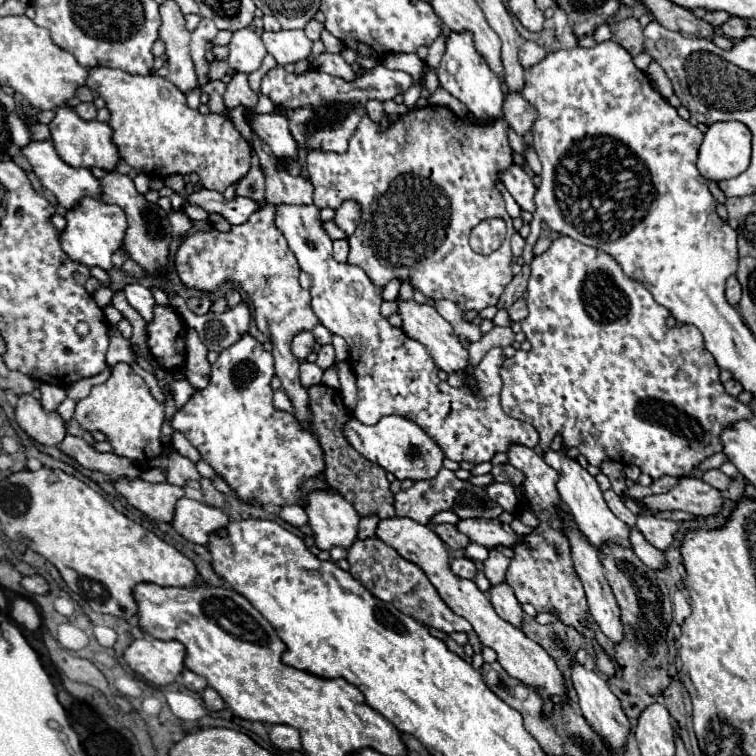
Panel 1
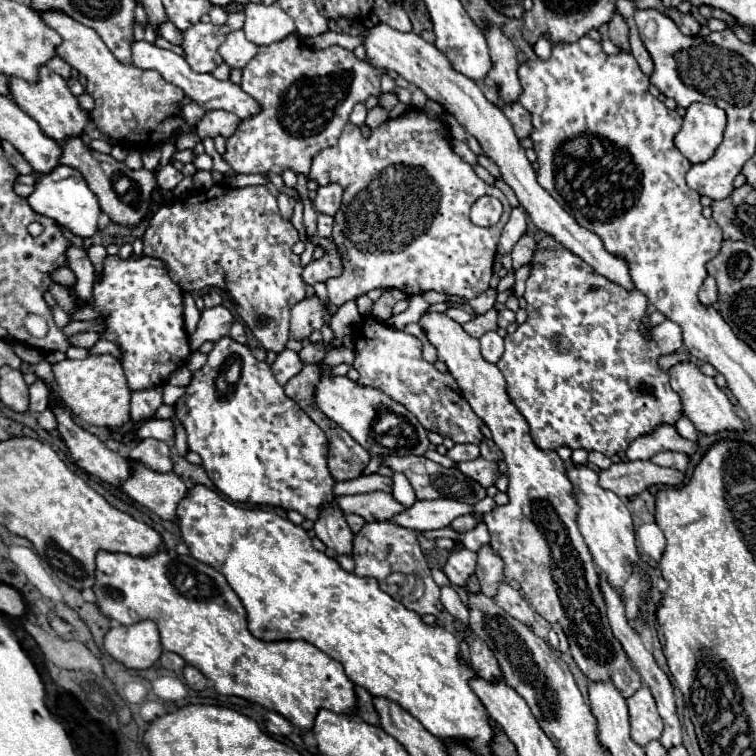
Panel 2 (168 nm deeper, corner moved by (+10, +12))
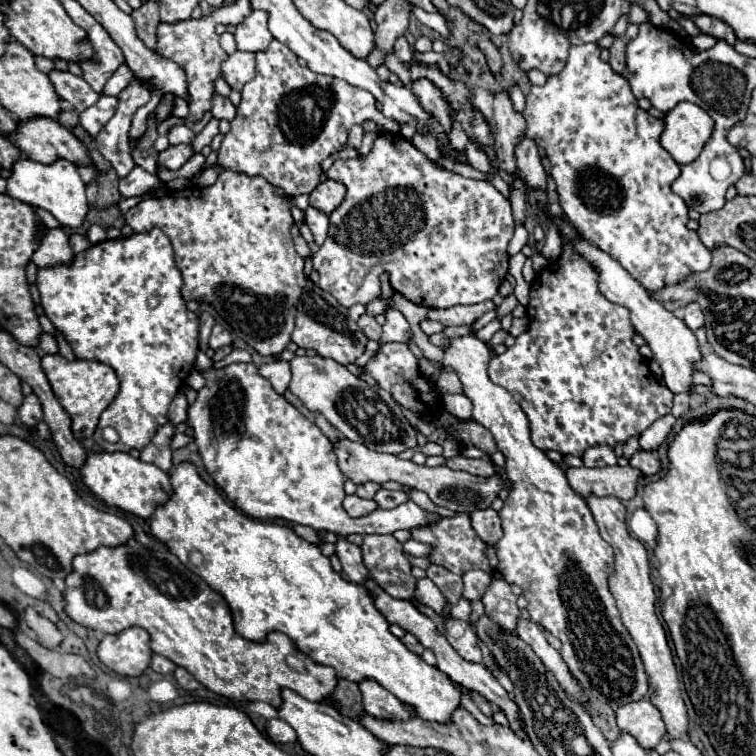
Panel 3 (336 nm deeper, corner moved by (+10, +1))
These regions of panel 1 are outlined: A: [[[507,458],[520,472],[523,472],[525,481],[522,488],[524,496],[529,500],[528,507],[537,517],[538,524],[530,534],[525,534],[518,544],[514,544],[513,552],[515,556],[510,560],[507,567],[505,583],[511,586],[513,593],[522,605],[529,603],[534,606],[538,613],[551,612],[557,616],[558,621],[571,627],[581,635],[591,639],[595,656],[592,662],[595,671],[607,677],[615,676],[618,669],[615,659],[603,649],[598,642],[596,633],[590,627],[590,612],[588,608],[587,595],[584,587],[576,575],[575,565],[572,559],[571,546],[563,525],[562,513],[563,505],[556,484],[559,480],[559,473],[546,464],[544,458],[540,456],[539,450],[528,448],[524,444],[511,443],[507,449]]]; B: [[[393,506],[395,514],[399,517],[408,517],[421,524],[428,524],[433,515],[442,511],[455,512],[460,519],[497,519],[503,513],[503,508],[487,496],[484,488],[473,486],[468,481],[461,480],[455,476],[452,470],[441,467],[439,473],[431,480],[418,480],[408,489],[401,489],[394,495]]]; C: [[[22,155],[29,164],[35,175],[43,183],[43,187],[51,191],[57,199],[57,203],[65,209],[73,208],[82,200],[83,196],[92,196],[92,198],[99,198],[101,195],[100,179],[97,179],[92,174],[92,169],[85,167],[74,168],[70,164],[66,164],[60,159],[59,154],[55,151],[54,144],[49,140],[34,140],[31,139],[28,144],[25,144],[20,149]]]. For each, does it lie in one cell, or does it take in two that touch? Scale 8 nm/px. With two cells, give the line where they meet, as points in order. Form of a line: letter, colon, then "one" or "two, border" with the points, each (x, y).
A: one
B: one
C: one

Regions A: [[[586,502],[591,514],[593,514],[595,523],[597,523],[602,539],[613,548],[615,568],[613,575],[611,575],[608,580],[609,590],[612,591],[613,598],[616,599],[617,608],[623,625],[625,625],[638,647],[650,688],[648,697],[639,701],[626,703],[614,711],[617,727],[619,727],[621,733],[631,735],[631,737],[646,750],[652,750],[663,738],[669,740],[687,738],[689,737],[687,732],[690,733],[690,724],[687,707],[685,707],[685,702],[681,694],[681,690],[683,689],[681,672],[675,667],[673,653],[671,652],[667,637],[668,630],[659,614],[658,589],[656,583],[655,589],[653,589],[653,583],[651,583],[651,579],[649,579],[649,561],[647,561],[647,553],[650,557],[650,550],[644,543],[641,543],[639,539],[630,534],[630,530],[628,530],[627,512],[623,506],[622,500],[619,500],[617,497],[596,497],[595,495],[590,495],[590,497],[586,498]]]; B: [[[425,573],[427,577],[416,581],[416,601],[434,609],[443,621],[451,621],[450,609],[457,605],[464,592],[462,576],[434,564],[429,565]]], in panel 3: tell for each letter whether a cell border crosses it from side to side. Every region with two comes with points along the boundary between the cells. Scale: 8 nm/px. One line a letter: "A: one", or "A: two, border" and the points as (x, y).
A: two, border (647, 697), (661, 715), (665, 725), (666, 737)
B: two, border (427, 576), (444, 598), (445, 603), (440, 614)

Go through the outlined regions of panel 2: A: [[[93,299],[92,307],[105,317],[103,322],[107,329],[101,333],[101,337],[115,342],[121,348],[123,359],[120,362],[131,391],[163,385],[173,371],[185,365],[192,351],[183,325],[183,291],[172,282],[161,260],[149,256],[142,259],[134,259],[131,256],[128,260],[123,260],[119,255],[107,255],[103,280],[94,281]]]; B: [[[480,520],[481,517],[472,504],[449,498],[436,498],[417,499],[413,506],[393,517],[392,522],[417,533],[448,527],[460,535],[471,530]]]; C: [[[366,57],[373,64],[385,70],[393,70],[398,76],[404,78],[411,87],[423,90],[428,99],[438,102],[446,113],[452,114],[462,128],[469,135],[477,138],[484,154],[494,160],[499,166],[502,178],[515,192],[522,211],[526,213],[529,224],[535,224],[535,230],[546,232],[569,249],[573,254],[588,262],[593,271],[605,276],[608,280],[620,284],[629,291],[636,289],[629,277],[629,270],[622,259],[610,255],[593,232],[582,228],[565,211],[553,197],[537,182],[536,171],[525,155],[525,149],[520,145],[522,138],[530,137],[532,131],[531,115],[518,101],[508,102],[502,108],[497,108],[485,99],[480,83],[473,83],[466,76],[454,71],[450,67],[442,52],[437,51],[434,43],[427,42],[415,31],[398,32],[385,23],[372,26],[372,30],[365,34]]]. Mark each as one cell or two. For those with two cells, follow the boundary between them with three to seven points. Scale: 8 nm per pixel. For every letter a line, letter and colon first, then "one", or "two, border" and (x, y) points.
A: one
B: two, border (478, 516), (469, 514), (459, 515), (447, 526)
C: two, border (499, 109), (507, 118), (519, 139)

